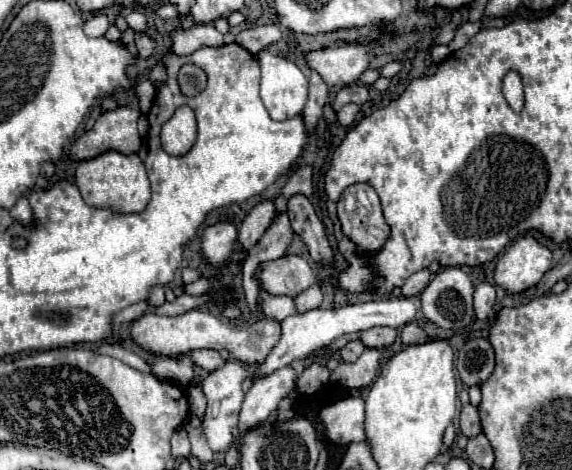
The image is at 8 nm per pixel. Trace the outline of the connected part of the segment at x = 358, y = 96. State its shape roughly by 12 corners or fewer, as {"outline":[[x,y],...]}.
{"outline":[[354,83],[336,93],[332,107],[368,101],[368,87]]}

